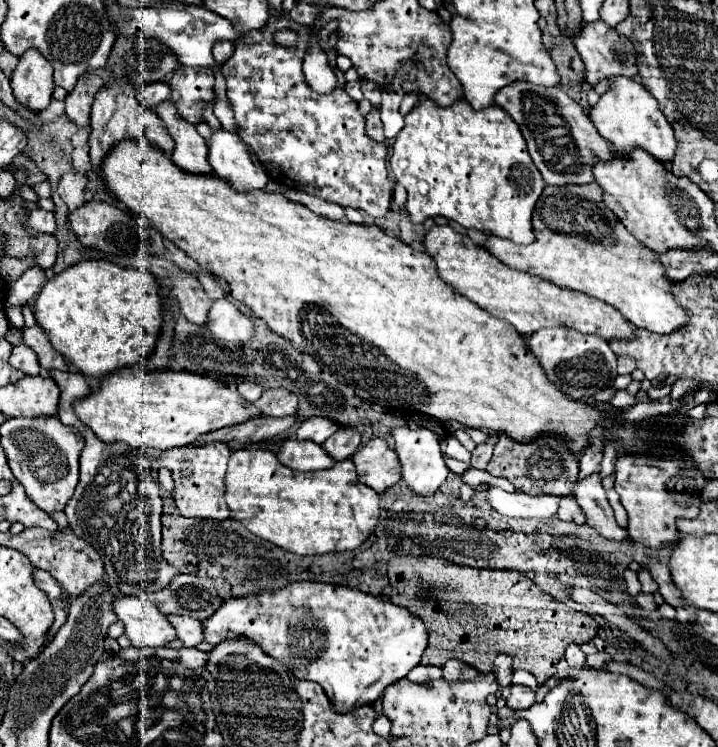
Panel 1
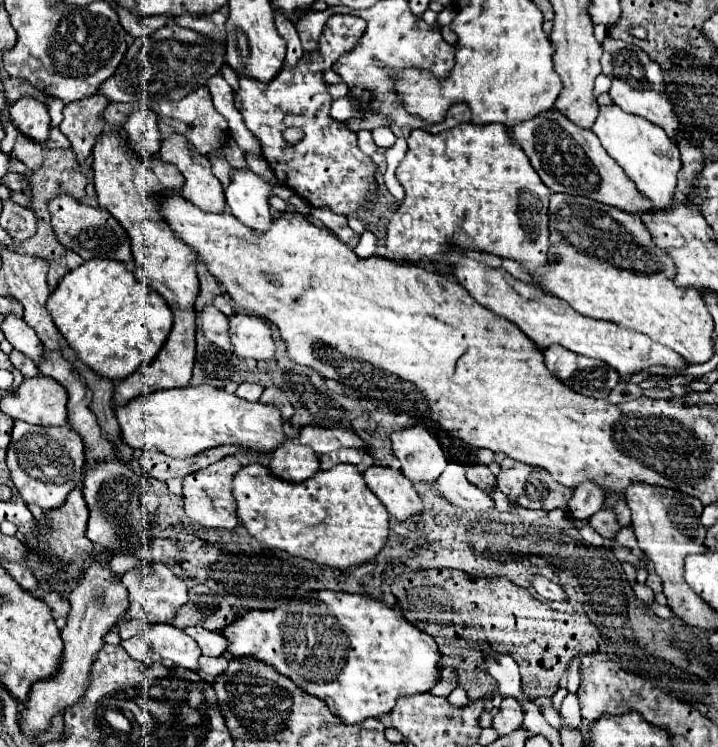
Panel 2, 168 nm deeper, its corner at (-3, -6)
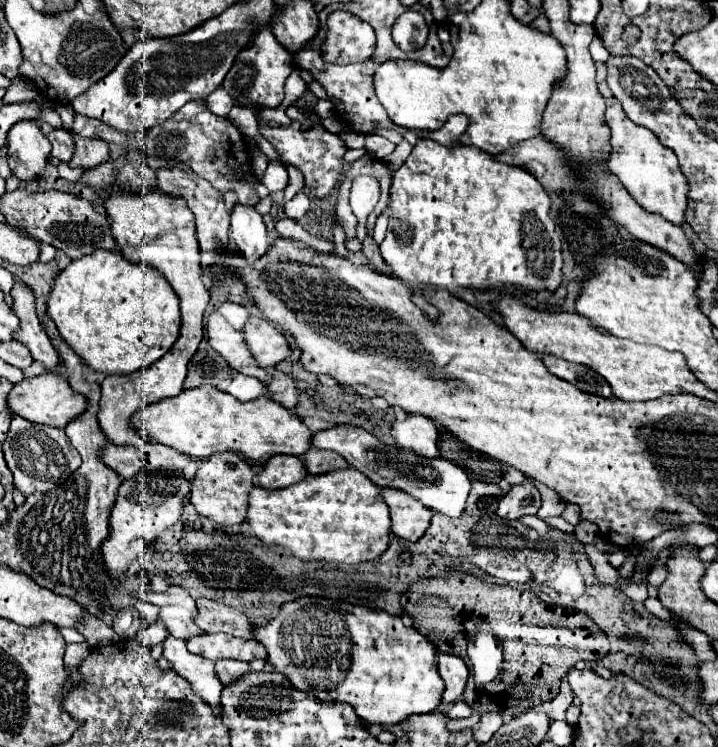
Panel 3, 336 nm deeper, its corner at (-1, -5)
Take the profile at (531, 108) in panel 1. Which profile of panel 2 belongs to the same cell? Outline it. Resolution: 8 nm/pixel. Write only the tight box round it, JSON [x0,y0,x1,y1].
[512,109,656,215]

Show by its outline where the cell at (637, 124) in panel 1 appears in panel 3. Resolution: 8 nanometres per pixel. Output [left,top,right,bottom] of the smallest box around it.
[606,98,688,224]

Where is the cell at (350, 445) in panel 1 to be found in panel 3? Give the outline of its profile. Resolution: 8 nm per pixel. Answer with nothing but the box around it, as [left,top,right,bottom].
[302,448,348,474]

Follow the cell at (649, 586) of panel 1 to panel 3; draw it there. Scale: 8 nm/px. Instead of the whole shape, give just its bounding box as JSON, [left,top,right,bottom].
[648,564,666,586]

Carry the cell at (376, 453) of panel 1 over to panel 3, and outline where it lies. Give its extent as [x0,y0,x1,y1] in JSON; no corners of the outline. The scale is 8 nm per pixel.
[382,488,432,540]

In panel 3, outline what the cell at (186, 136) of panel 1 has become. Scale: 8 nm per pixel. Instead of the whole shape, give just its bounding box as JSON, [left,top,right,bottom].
[156,168,230,252]

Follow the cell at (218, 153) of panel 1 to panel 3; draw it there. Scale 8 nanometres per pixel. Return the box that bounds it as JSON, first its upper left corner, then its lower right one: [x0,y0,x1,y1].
[230,202,270,262]

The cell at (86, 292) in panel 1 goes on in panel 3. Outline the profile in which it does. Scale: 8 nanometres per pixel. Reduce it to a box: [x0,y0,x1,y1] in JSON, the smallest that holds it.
[48,250,178,374]

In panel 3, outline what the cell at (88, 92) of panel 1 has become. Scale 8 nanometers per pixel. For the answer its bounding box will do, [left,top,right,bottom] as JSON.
[70,134,110,168]

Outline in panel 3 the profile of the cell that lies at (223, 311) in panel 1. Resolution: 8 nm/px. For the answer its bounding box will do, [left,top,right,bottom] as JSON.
[242,322,290,368]

